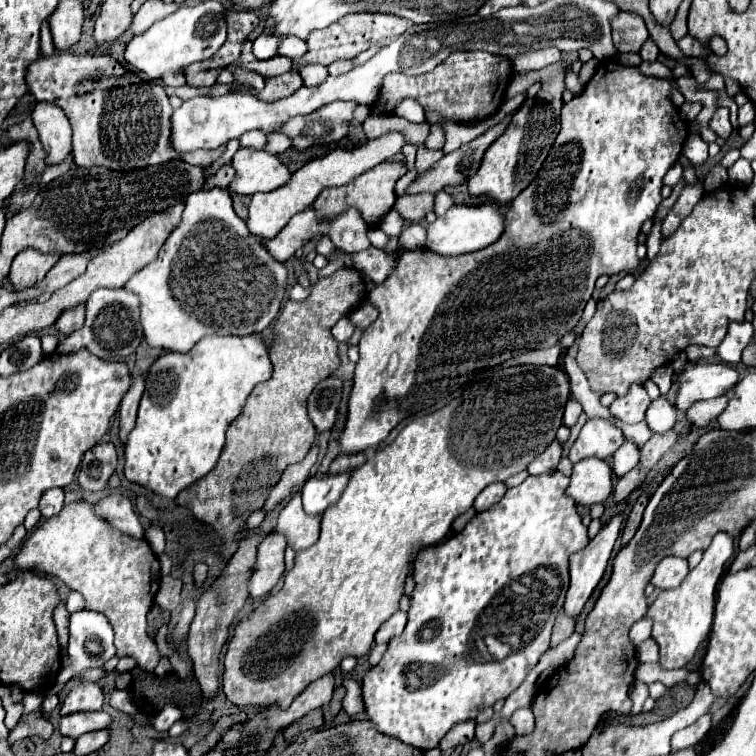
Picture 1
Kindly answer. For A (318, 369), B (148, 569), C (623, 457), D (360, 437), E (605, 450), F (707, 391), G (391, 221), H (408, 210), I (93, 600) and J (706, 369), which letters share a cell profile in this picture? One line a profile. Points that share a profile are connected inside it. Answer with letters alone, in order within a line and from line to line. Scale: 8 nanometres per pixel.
A
B I
C
D
E
F J
G
H

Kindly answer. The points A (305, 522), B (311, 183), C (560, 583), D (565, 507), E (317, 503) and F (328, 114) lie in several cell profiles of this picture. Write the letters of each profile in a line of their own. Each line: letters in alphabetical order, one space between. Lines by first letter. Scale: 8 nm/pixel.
A
B
C D
E
F

